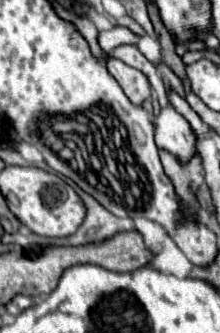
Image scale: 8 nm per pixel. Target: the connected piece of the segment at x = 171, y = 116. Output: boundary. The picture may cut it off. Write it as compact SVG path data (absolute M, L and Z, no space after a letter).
M172 105L162 107L158 115L151 112L151 117L156 127L156 145L170 151L180 163L188 163L196 151L196 135L190 123Z

